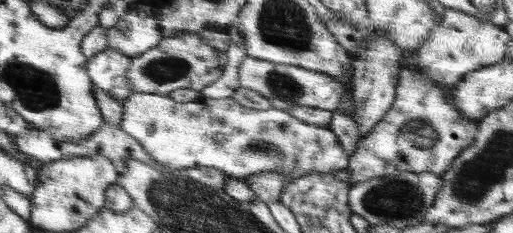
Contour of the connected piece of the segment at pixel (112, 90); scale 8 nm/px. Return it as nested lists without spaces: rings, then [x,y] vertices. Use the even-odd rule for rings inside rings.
[[[108,46],[88,59],[86,72],[95,86],[122,102],[132,94],[126,80],[130,61],[131,57]]]

